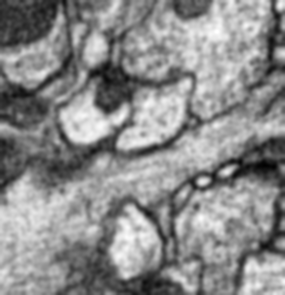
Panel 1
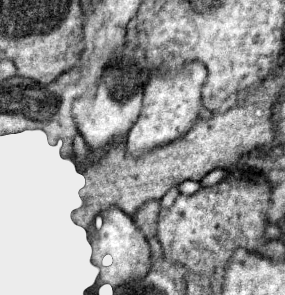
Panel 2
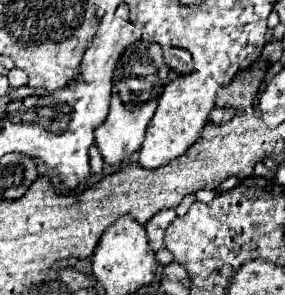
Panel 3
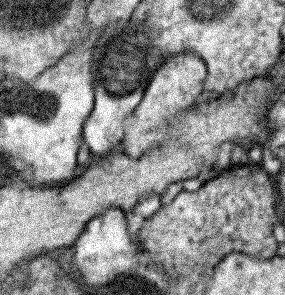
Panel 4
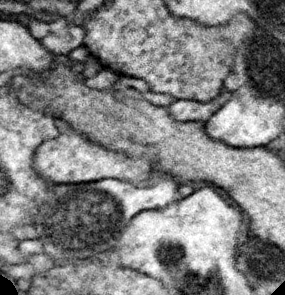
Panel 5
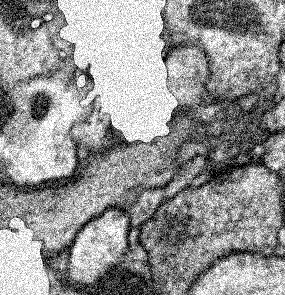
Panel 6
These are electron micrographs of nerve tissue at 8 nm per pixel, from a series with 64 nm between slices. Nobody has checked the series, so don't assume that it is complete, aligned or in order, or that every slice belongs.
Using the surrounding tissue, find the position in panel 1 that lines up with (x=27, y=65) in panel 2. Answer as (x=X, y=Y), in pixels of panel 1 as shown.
(x=13, y=72)

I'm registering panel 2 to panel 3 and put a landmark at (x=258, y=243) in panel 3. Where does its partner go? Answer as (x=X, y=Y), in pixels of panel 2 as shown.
(x=244, y=233)

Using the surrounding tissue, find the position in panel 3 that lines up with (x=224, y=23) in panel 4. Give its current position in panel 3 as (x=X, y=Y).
(x=210, y=13)

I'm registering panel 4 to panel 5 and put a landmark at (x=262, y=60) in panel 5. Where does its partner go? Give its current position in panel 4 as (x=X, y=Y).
(x=140, y=294)

